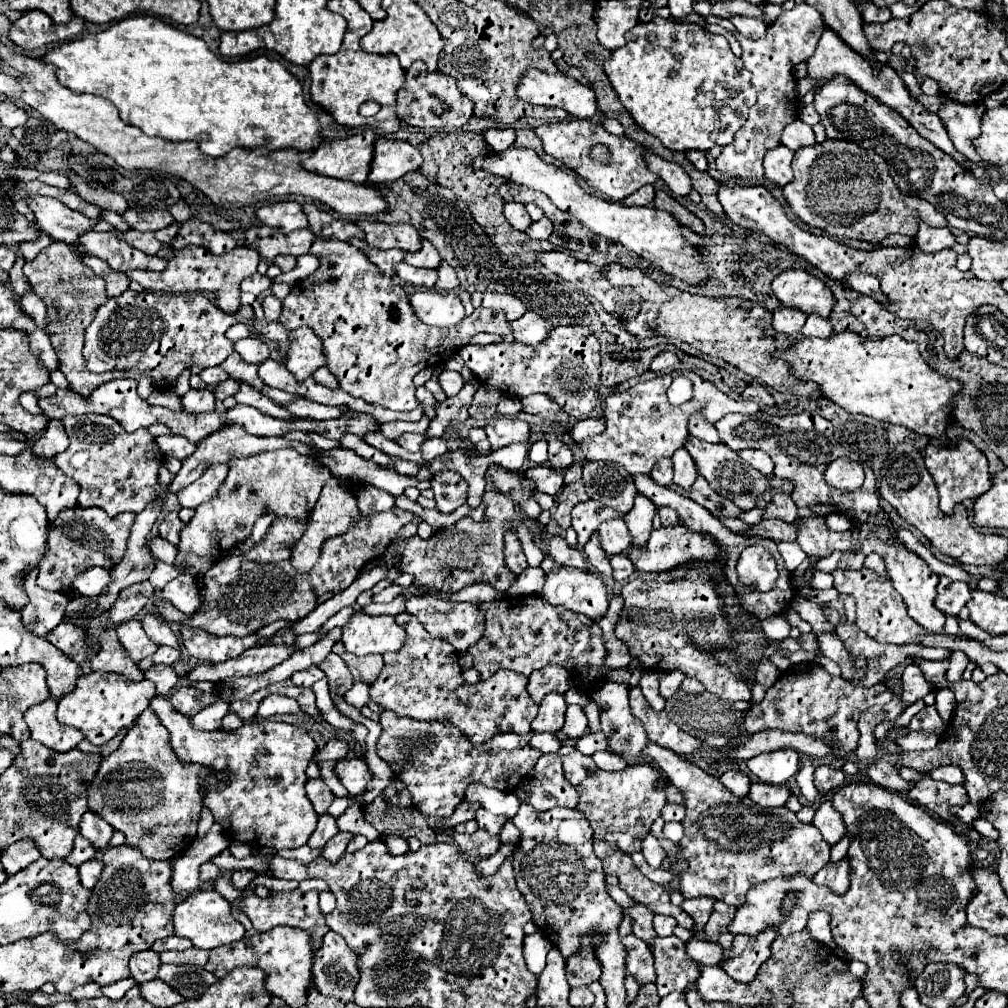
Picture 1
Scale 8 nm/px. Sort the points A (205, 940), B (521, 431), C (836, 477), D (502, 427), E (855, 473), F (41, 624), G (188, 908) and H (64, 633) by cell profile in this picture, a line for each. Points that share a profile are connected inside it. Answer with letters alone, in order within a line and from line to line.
A G
B D
C E
F
H

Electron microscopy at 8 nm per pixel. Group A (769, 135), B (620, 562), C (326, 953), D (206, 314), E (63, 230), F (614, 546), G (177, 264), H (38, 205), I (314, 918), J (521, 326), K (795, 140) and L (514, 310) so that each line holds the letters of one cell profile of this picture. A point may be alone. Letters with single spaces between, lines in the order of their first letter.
A
B
C
D
E H
F
G
I
J
K
L

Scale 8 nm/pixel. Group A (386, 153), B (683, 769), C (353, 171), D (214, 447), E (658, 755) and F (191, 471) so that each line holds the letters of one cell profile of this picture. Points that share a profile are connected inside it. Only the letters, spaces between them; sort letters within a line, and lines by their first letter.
A
B E
C
D F

